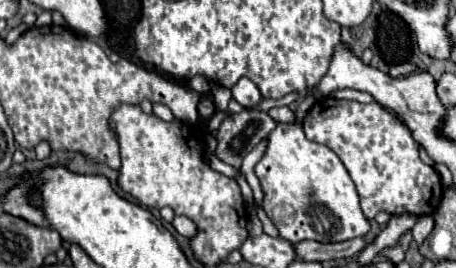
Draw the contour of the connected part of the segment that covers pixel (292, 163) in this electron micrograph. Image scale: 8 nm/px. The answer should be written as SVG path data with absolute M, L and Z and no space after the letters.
M306 95L296 109L296 119L292 123L278 123L274 131L268 133L266 151L254 167L264 199L262 203L254 203L254 207L260 205L280 231L280 237L290 243L304 239L336 243L362 237L370 225L358 205L358 193L344 163L326 145L308 141L302 131L302 121L314 101L314 95Z

